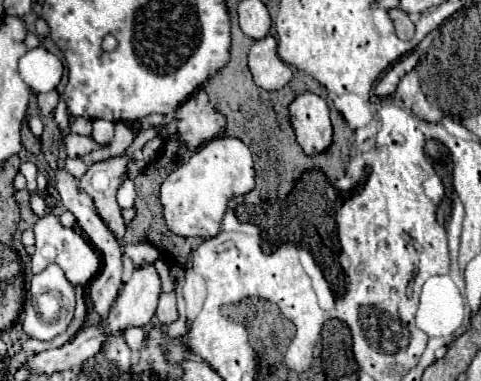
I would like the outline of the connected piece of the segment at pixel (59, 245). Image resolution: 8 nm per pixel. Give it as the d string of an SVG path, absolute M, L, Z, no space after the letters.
M45 214L37 220L37 224L33 226L35 232L35 253L31 258L31 270L33 274L45 270L49 264L59 264L61 270L65 272L65 278L75 286L87 286L89 280L97 274L99 270L99 256L93 250L93 246L73 228L63 228L59 224L59 218L53 214Z

